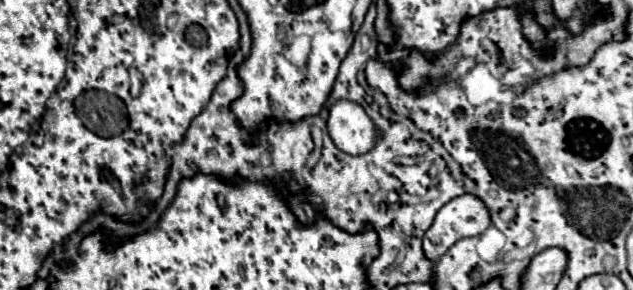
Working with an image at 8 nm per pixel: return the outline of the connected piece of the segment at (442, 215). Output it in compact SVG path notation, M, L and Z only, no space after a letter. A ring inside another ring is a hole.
M471 194L453 198L437 212L433 224L425 232L423 250L427 258L437 260L457 240L467 236L479 236L489 226L491 226L489 212L479 198Z

